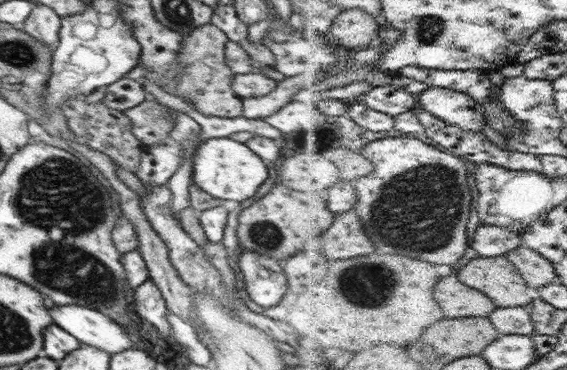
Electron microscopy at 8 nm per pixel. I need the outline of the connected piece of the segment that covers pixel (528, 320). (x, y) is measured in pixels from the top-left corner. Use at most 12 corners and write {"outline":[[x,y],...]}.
{"outline":[[523,306],[498,307],[490,316],[501,334],[536,333]]}

